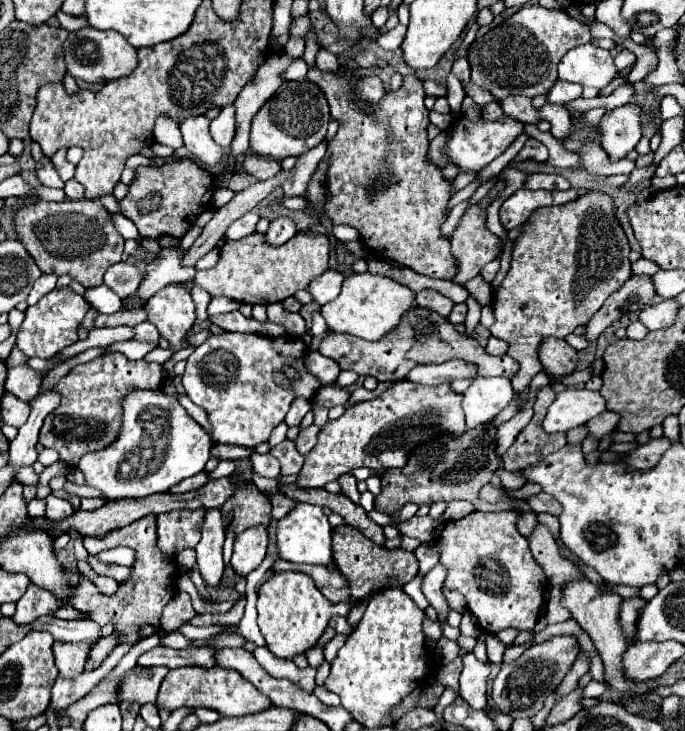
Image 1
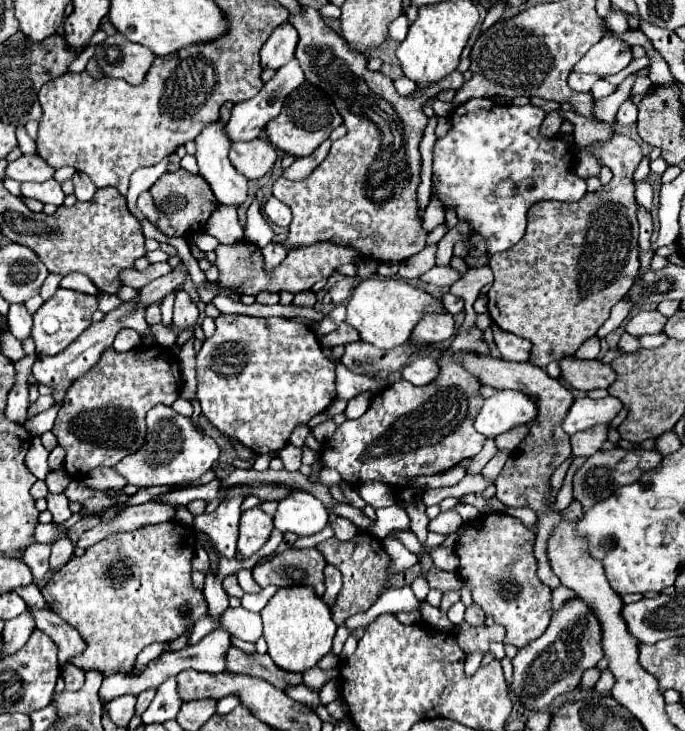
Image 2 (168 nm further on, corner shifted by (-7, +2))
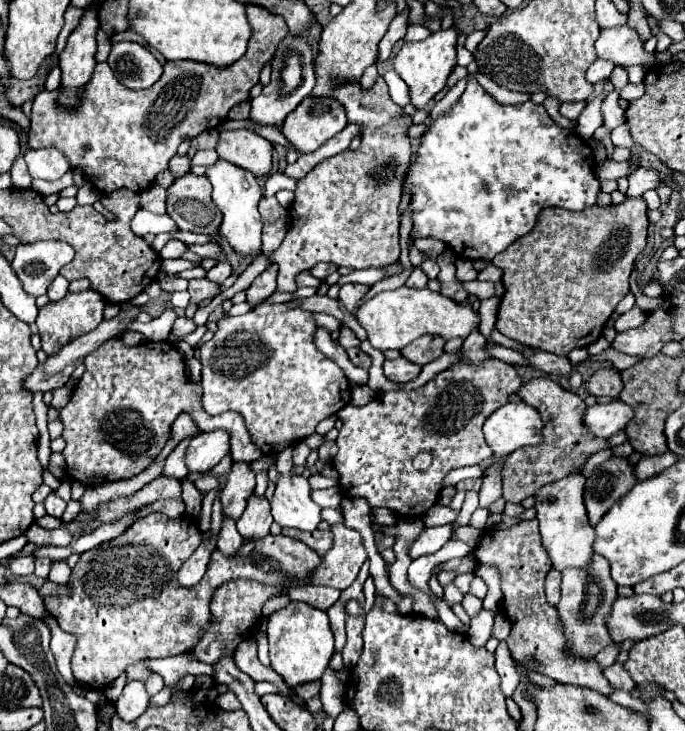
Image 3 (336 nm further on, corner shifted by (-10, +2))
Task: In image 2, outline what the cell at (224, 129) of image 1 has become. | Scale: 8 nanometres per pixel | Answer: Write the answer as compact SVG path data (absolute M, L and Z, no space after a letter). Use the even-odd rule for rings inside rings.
M290 60L286 66L278 68L276 76L274 76L270 82L266 82L264 88L262 88L254 98L244 100L244 102L240 102L240 104L234 104L232 116L230 116L230 120L228 120L228 124L226 124L228 138L230 138L232 142L246 142L246 140L258 138L260 132L262 132L262 128L264 128L274 116L280 114L282 104L284 104L284 98L286 98L294 88L298 88L302 82L304 82L304 72L302 72L302 68L298 66L298 60Z

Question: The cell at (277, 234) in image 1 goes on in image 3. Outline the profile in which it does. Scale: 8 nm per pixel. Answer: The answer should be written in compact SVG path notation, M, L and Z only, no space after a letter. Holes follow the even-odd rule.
M275 264L271 268L267 268L263 274L259 274L255 278L255 282L247 288L247 304L251 306L257 306L261 304L265 298L269 298L277 284L275 284L275 278L277 278L277 272L275 272Z

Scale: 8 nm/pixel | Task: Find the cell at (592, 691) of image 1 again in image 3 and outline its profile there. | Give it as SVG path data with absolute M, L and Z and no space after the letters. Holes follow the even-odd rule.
M613 664L613 666L609 666L609 668L605 668L603 670L603 674L605 674L605 678L611 682L611 686L613 688L619 688L619 690L627 690L627 692L631 692L633 688L635 688L635 682L631 680L631 676L629 676L629 672L625 670L625 666L623 664Z

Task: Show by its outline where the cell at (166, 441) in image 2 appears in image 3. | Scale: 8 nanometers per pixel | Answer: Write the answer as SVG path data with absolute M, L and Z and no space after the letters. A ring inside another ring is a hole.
M211 430L211 432L203 432L195 438L191 438L189 448L187 448L187 468L191 472L207 472L209 468L217 466L221 462L221 458L229 452L229 440L231 434L227 430Z

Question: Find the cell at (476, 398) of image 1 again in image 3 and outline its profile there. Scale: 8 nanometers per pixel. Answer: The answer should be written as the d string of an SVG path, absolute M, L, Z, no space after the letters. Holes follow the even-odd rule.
M509 402L493 412L485 426L485 440L493 450L491 466L497 466L505 456L523 446L537 446L543 442L541 416L525 402Z

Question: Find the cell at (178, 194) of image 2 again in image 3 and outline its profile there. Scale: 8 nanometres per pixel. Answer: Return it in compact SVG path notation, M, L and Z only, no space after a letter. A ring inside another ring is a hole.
M185 174L167 188L167 214L181 230L191 230L213 238L223 214L211 200L211 182L207 176Z

